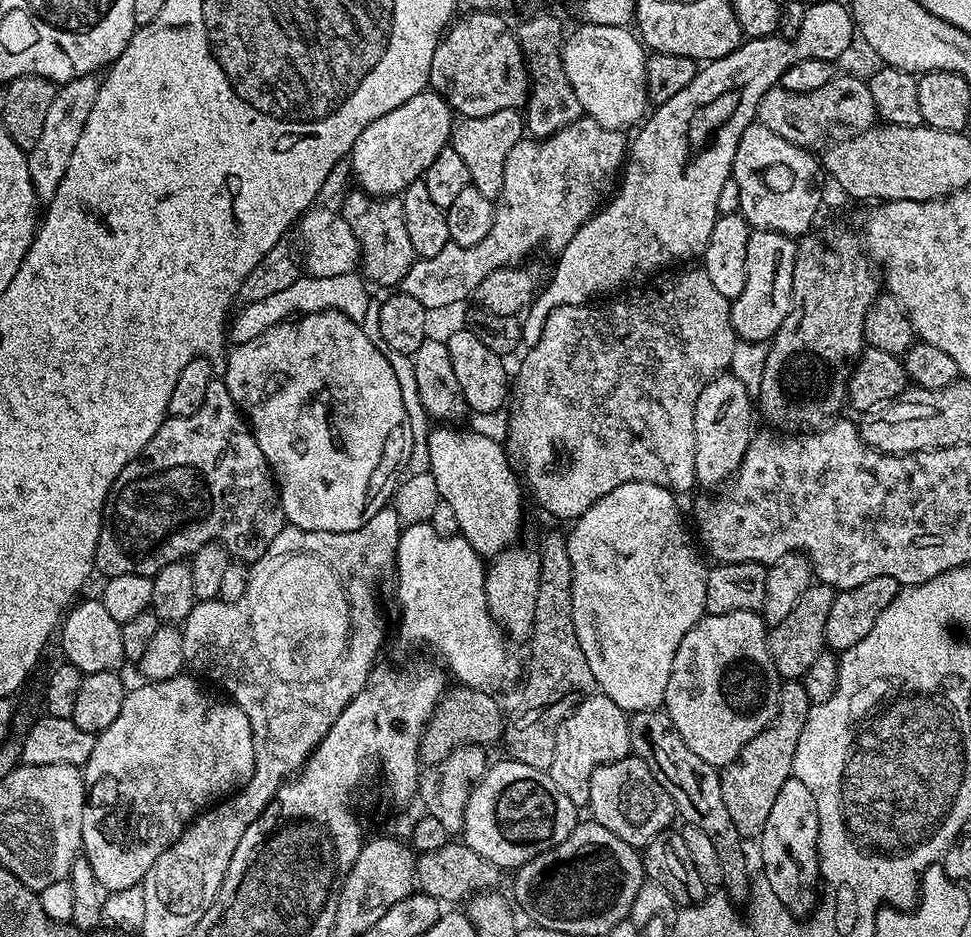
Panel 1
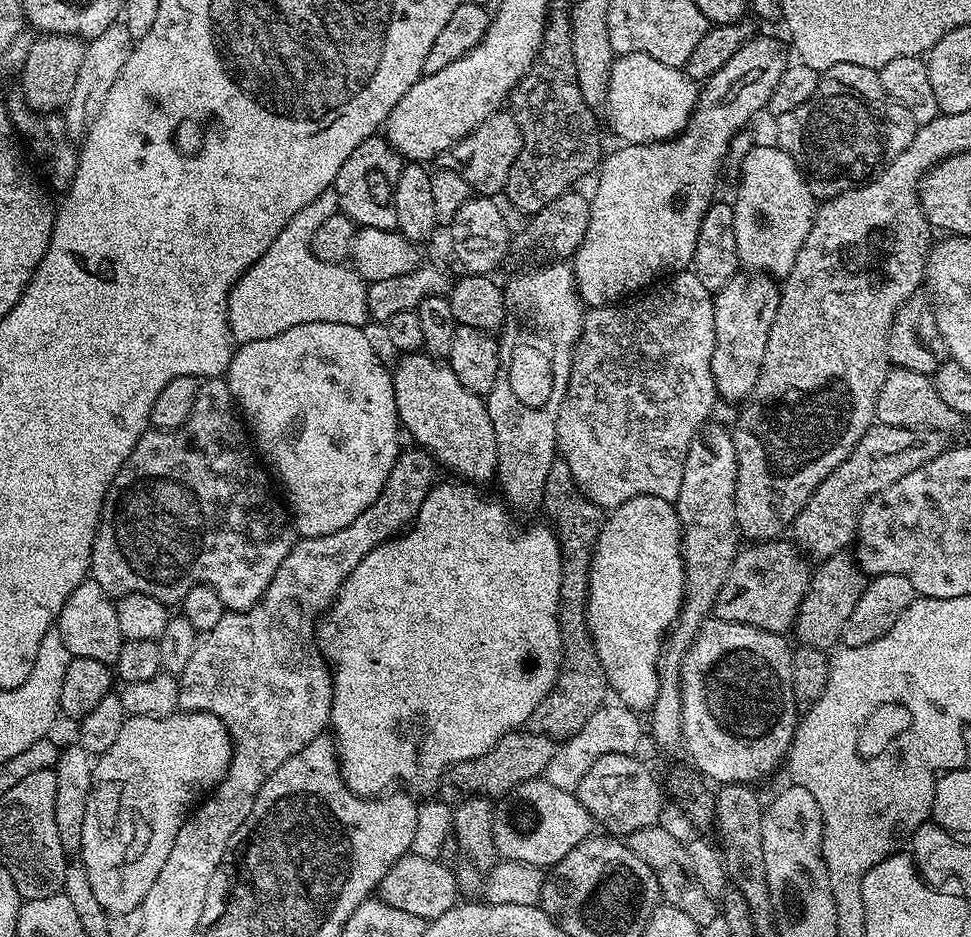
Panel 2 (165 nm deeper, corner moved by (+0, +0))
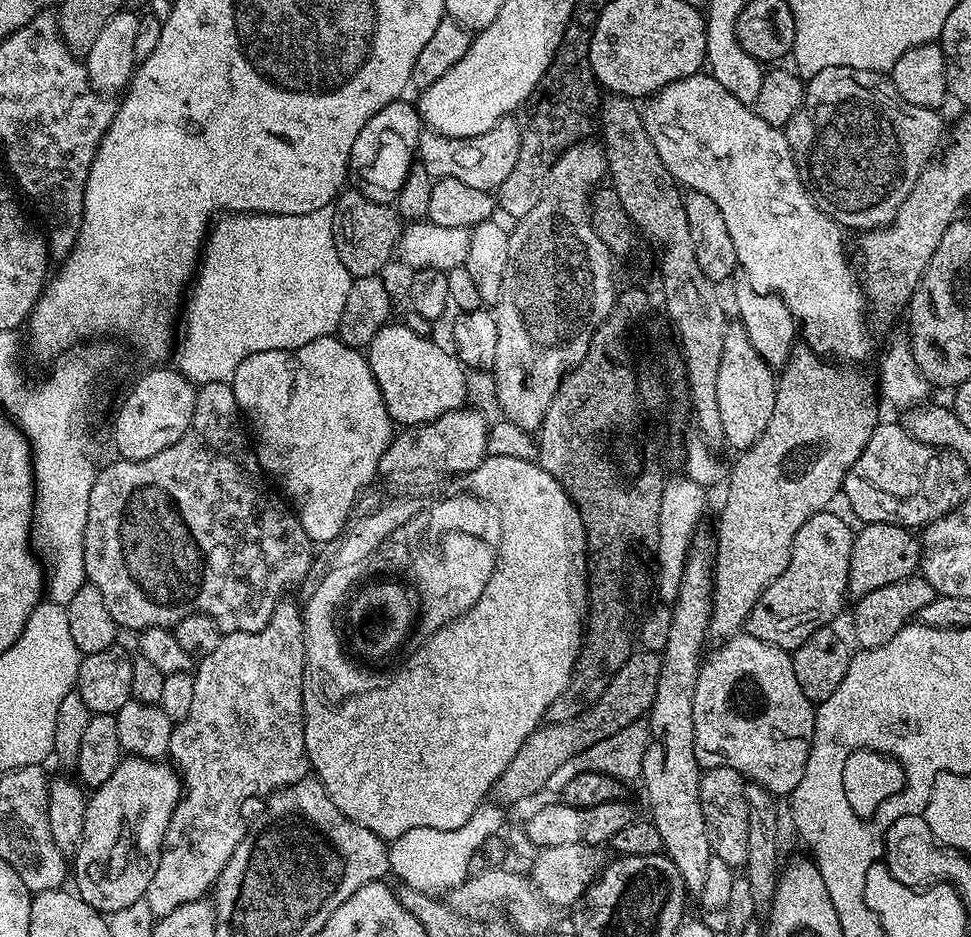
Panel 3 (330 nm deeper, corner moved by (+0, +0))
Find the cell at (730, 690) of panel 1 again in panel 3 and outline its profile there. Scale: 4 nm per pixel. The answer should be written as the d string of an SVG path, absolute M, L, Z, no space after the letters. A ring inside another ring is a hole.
M741 630L735 636L729 636L727 640L716 646L712 653L710 652L707 653L706 659L700 665L698 682L694 690L694 754L696 761L704 770L710 768L738 770L741 776L760 784L766 791L772 793L773 797L791 797L793 790L798 786L798 782L802 782L804 777L806 762L810 758L810 750L812 749L814 722L816 721L816 708L813 701L808 700L806 694L802 694L802 686L798 686L798 678L794 674L792 652L787 648L774 646L770 642L762 642L762 638L754 638L747 630Z

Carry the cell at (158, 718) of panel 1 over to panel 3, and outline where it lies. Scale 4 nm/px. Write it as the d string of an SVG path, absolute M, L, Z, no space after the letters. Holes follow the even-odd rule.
M128 756L121 759L114 774L110 774L110 778L106 778L106 782L88 796L86 826L74 857L74 891L94 911L111 914L147 897L150 878L154 878L154 870L158 870L160 853L164 850L164 835L180 801L181 791L182 777L171 763Z

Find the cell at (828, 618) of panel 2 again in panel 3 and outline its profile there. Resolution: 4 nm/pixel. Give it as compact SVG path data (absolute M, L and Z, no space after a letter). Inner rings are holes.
M874 522L863 525L852 538L848 596L859 598L870 594L870 590L890 586L890 582L902 582L908 576L917 575L922 544L912 536L915 535L909 529L897 524Z

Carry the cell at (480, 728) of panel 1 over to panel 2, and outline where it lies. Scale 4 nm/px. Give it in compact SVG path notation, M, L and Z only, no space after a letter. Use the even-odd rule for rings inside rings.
M531 730L508 732L486 755L479 756L477 760L455 764L450 771L445 772L442 781L443 791L452 792L457 788L458 791L464 792L460 794L503 798L522 782L541 779L546 766L550 766L550 758L554 758L557 747L557 741Z

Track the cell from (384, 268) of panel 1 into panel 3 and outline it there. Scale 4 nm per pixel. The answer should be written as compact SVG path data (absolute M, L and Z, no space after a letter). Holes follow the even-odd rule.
M401 98L390 102L390 106L382 106L362 130L354 138L354 146L348 159L348 180L355 191L379 204L392 204L398 190L402 190L402 182L406 182L406 174L417 159L420 146L422 121L417 105L407 104Z

